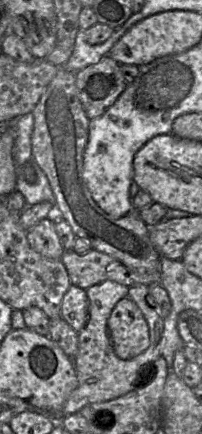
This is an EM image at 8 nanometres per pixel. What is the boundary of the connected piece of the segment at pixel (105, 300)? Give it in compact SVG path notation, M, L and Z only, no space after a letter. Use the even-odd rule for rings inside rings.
M106 280L85 290L89 298L88 319L83 329L78 332L78 349L73 358L77 386L58 416L76 414L87 405L114 400L126 395L146 380L153 362L157 359L155 352L161 354L161 342L158 339L157 351L154 348L150 353L150 349L147 349L131 360L122 360L116 356L110 341L107 322L117 302L128 296L128 289L125 285Z

